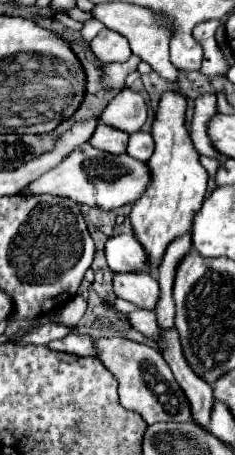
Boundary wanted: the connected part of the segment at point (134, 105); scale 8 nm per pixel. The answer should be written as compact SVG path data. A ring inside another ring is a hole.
M125 87L121 93L117 93L115 99L111 99L111 103L105 107L105 111L101 115L101 121L105 125L117 127L127 133L139 131L143 127L145 119L147 119L145 99L129 87Z

